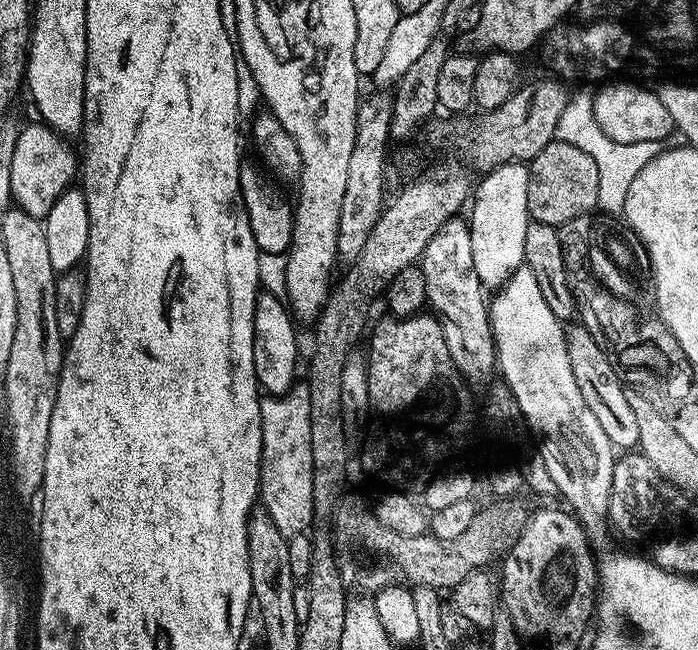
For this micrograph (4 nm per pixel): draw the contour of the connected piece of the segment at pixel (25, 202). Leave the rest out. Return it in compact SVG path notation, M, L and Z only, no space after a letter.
M43 122L35 123L29 128L23 127L18 138L12 171L12 194L15 203L28 214L37 218L46 218L54 202L58 202L58 198L63 192L68 191L73 183L74 162L57 133Z

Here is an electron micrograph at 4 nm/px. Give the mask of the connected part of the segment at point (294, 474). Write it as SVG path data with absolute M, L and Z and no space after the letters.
M304 382L293 384L284 397L265 395L260 402L264 463L260 490L263 511L284 538L309 531L314 510L314 459L311 450L312 391Z

